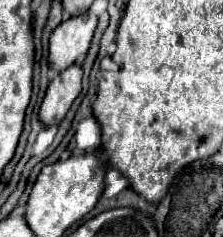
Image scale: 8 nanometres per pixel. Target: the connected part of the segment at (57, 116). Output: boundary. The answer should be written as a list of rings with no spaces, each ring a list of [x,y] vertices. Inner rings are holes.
[[[75,64],[71,66],[71,70],[63,70],[63,74],[49,82],[47,94],[39,108],[39,120],[45,126],[59,124],[65,118],[69,106],[81,92],[81,76],[83,76],[81,64]]]

